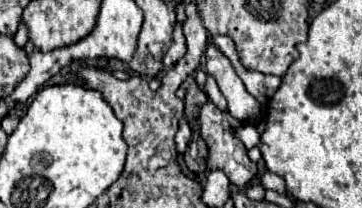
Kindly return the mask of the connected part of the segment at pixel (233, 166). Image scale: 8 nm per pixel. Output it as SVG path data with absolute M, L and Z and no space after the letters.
M208 101L200 109L200 133L202 133L202 139L208 145L208 159L206 159L208 171L222 169L232 185L236 185L240 189L246 189L248 183L258 175L258 167L248 157L248 149L244 147L244 143L236 137L236 129L240 129L240 127L242 127L240 121L236 121L228 111L218 109L212 101Z

